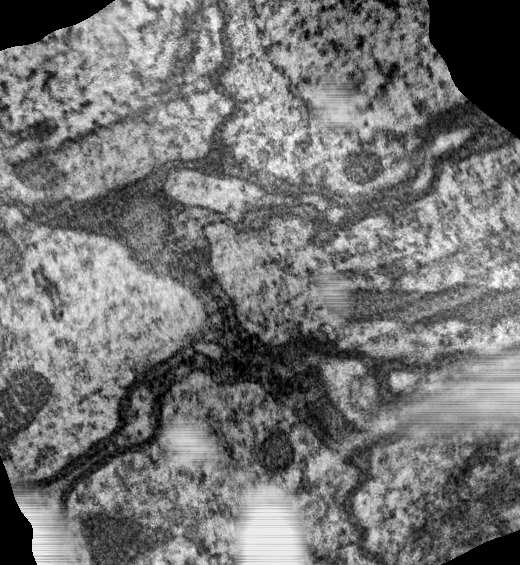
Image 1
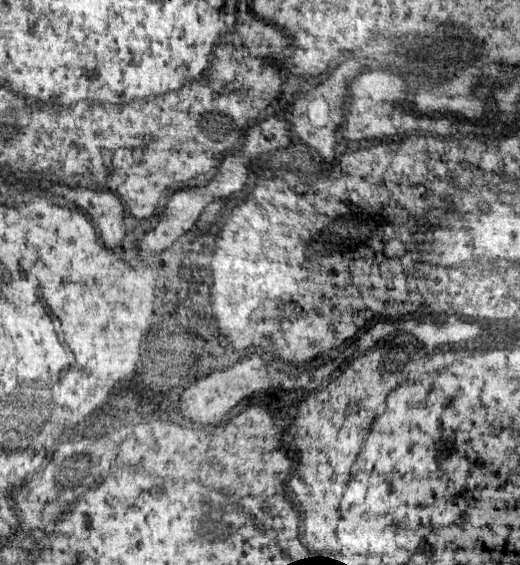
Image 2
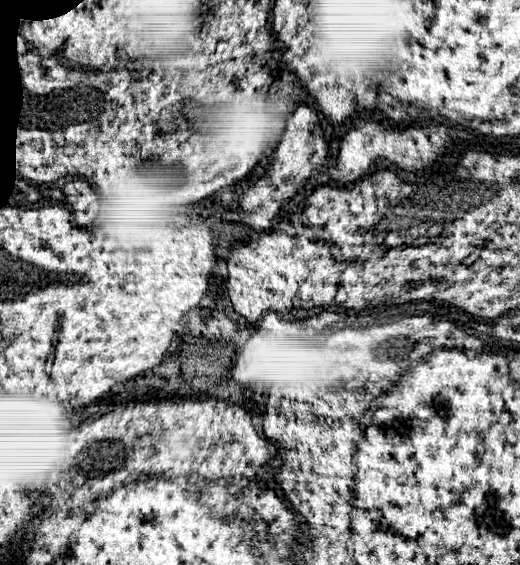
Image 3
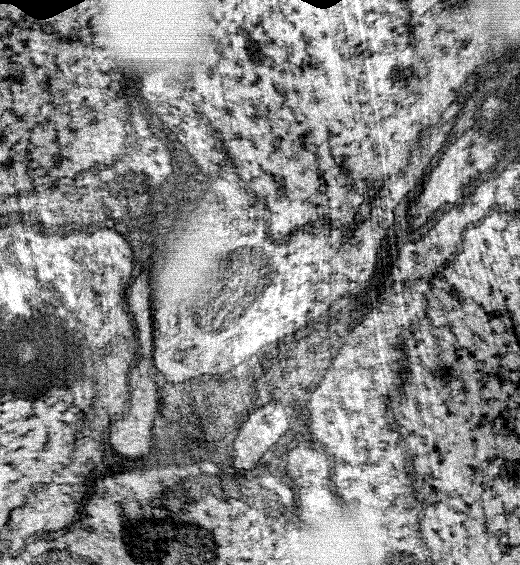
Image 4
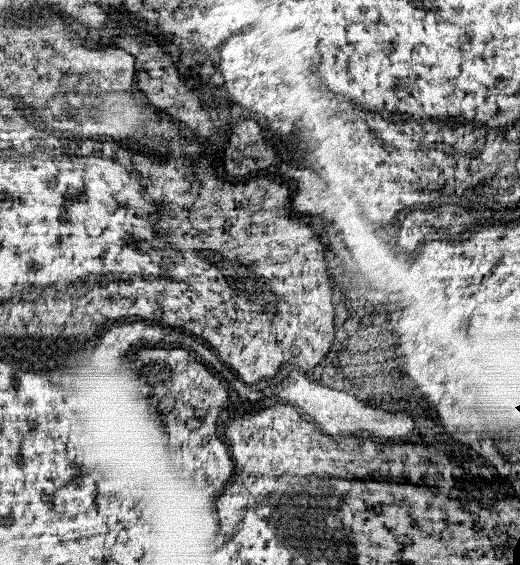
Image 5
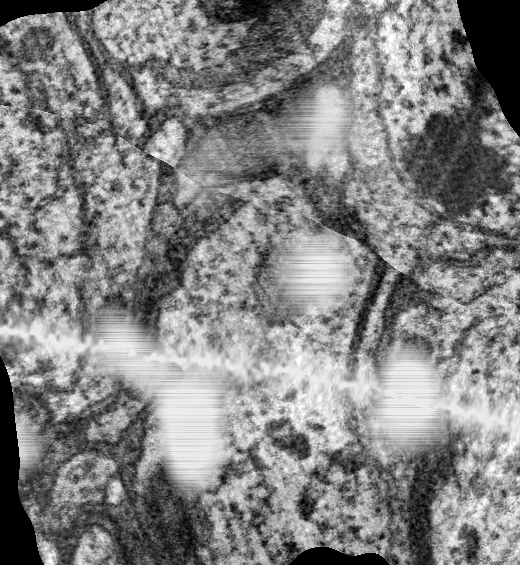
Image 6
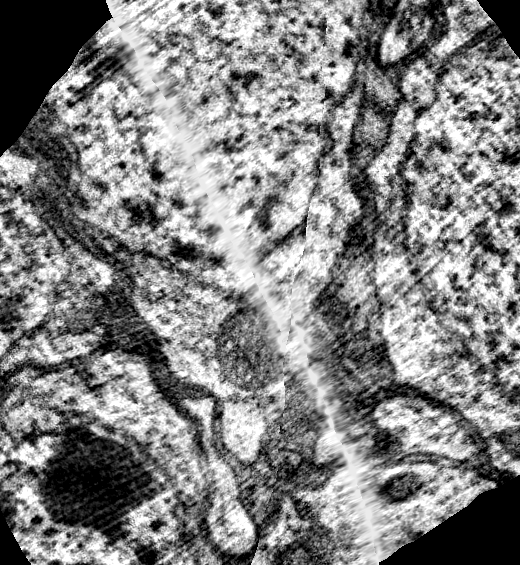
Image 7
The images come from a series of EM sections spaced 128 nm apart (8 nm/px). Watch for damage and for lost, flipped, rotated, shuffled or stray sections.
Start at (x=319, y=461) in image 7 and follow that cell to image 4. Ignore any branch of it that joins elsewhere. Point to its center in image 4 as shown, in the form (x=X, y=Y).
(x=263, y=427)

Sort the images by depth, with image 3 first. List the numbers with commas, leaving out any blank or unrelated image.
3, 1, 2, 5, 6, 4, 7

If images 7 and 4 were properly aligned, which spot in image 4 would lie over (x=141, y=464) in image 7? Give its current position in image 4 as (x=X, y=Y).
(x=83, y=359)

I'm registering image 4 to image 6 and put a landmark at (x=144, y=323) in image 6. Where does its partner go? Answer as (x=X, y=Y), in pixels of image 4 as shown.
(x=382, y=270)

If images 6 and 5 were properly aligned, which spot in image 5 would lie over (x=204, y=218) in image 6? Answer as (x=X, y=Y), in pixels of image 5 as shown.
(x=343, y=262)

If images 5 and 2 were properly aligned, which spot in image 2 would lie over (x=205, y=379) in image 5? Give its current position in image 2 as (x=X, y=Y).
(x=341, y=382)

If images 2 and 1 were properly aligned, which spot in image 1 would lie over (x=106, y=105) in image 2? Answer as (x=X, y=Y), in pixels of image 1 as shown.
(x=190, y=504)

